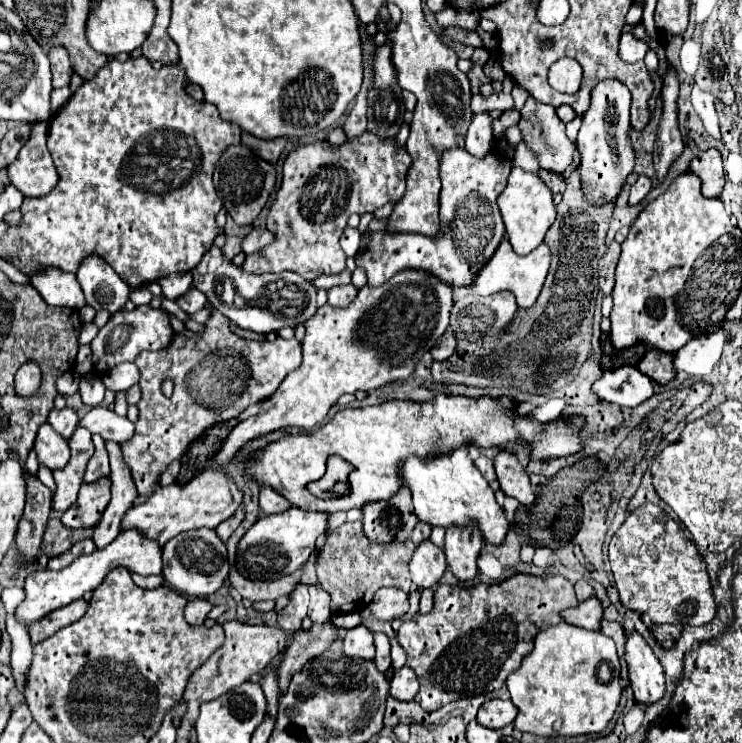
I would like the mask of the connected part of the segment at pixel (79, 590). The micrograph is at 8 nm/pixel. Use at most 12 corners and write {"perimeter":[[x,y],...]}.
{"perimeter":[[124,530],[62,570],[38,568],[14,610],[30,626],[118,566],[162,574],[158,542]]}

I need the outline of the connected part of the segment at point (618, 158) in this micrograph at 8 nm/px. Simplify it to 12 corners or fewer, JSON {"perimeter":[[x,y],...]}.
{"perimeter":[[592,90],[576,146],[584,194],[602,206],[634,170],[630,90]]}

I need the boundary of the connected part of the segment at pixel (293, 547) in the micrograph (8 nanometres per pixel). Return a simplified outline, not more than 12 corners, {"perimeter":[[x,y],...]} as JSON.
{"perimeter":[[300,508],[260,518],[238,542],[248,580],[292,574],[328,514]]}

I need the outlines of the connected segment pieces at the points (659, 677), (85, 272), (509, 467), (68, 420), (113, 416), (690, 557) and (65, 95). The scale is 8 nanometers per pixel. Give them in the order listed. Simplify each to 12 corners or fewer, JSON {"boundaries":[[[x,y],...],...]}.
{"boundaries":[[[636,630],[626,662],[636,700],[664,694],[664,668]],[[104,258],[82,260],[76,272],[86,304],[116,314],[130,286]],[[516,454],[494,458],[500,488],[526,506],[534,502],[528,472]],[[70,408],[52,410],[48,424],[70,440],[78,416]],[[96,406],[80,426],[112,442],[134,436],[134,424],[114,410]],[[654,504],[608,546],[626,608],[704,626],[704,558]],[[58,88],[52,92],[52,114],[68,102],[70,90]]]}

